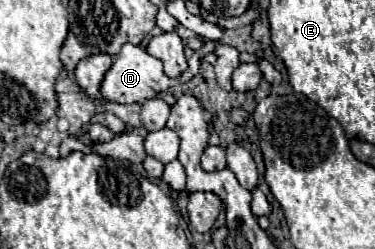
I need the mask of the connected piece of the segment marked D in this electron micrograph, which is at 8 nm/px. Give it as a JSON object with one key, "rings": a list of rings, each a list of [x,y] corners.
{"rings":[[[208,41],[204,43],[201,50],[195,51],[195,54],[187,60],[188,69],[175,79],[169,79],[163,72],[163,66],[157,58],[147,54],[143,46],[133,46],[125,44],[125,48],[119,52],[119,58],[113,62],[113,66],[107,70],[103,82],[101,82],[101,96],[109,102],[119,102],[119,104],[143,104],[149,98],[159,96],[167,88],[185,83],[199,73],[201,63],[199,60],[208,53],[212,53],[215,48],[215,42]]]}

